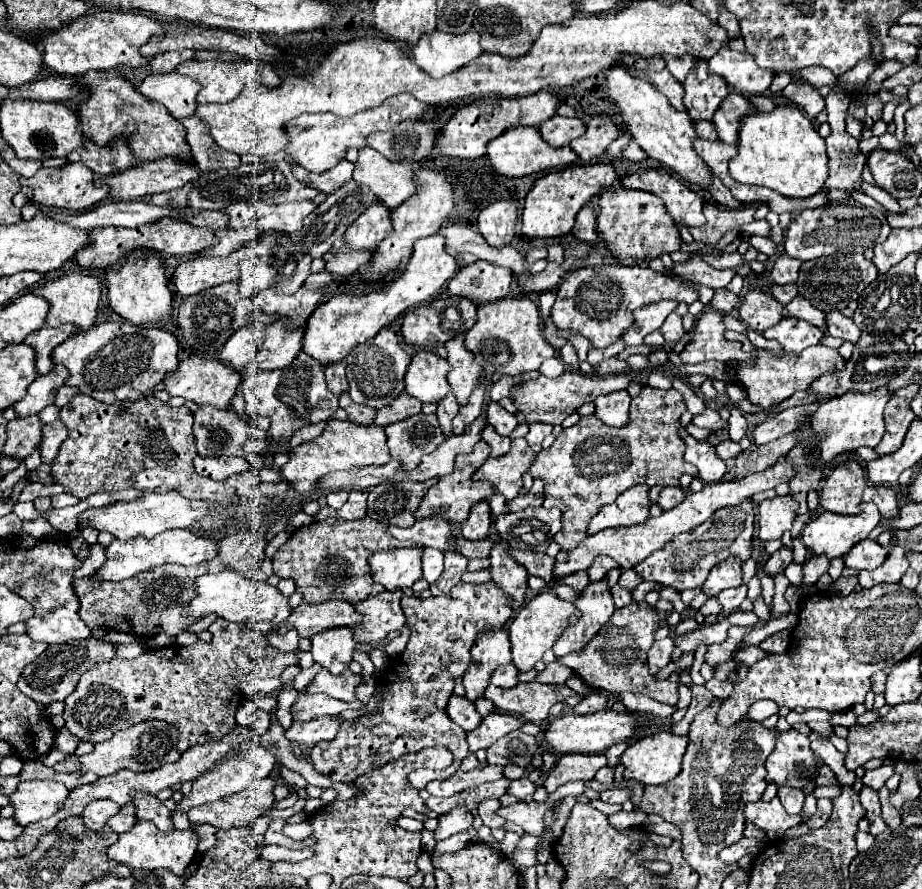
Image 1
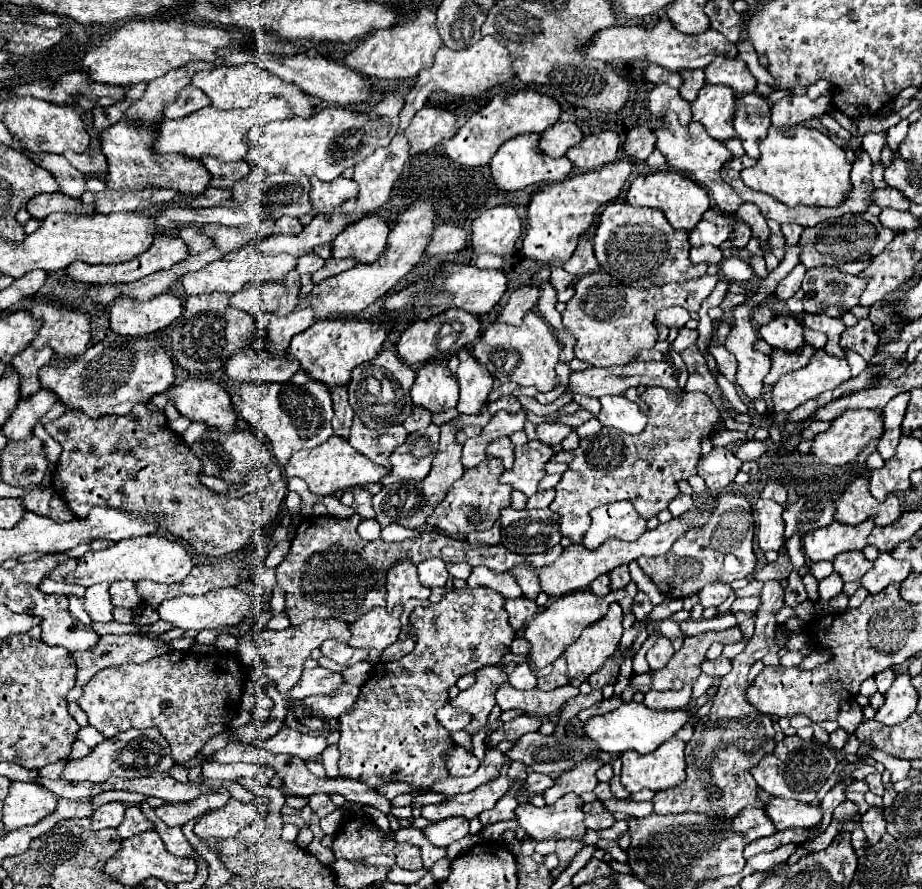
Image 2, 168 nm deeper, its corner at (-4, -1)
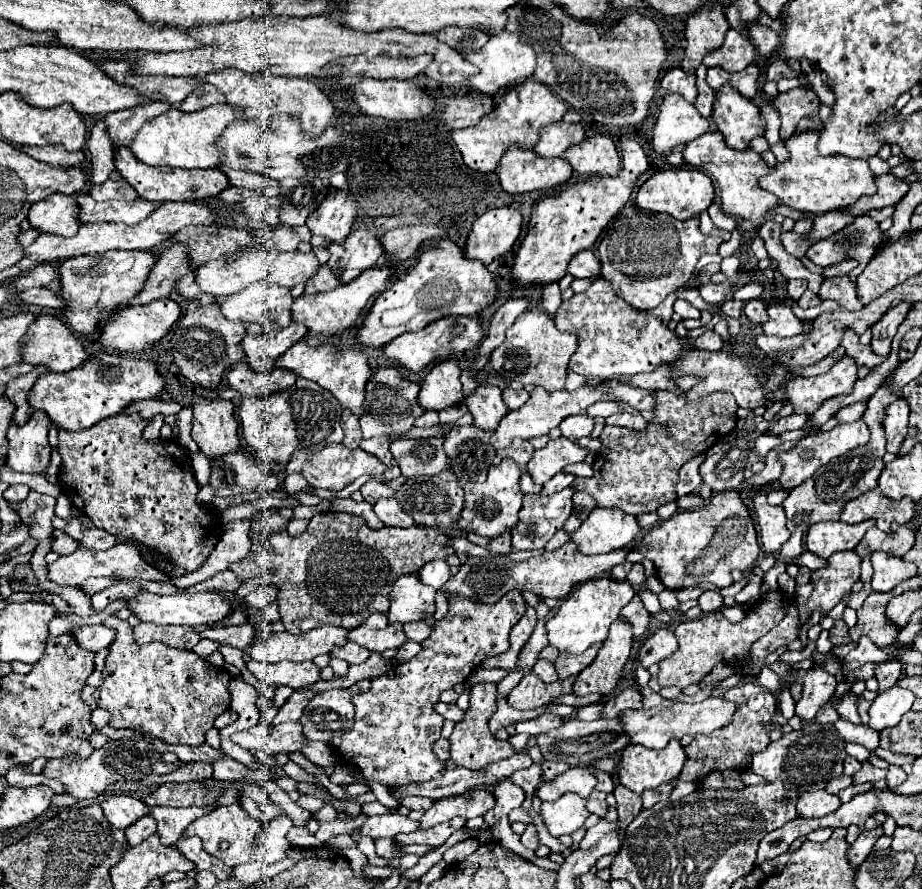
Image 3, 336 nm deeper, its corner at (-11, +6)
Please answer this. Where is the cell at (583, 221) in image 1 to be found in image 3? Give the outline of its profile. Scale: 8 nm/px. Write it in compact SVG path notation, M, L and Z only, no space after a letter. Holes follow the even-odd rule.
M585 249L577 253L577 257L573 257L573 261L569 263L569 273L577 279L599 277L599 269L601 269L601 263L597 261L597 255L593 249Z

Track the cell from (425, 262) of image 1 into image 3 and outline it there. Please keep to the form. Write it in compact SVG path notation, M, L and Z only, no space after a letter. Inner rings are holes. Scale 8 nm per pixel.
M301 339L293 349L287 349L277 363L277 369L287 369L297 373L297 377L305 377L309 381L319 383L323 389L331 391L333 397L339 401L341 407L349 409L353 415L361 417L365 415L363 401L365 401L365 385L371 377L371 369L367 363L367 357L361 349L339 349L333 345L319 345L319 347L309 347L305 339Z

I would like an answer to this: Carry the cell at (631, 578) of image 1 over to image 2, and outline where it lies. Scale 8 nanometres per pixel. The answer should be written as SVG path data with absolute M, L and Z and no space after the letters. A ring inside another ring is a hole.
M631 581L627 586L620 588L620 590L611 590L604 598L598 598L594 596L590 590L578 590L578 592L570 592L570 596L560 596L560 598L554 598L550 602L548 608L544 608L534 620L530 620L524 628L524 638L528 640L530 644L530 652L528 652L528 658L534 662L536 668L546 668L548 664L552 664L562 652L566 646L574 644L578 640L578 636L582 634L582 630L600 620L608 606L612 602L618 602L626 596L634 598L638 593L636 584Z

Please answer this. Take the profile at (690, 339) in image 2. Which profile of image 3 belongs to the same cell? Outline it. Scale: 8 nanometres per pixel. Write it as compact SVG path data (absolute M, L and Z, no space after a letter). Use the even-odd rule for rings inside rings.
M707 331L695 339L695 347L705 349L705 351L719 351L723 349L723 339L715 331Z

